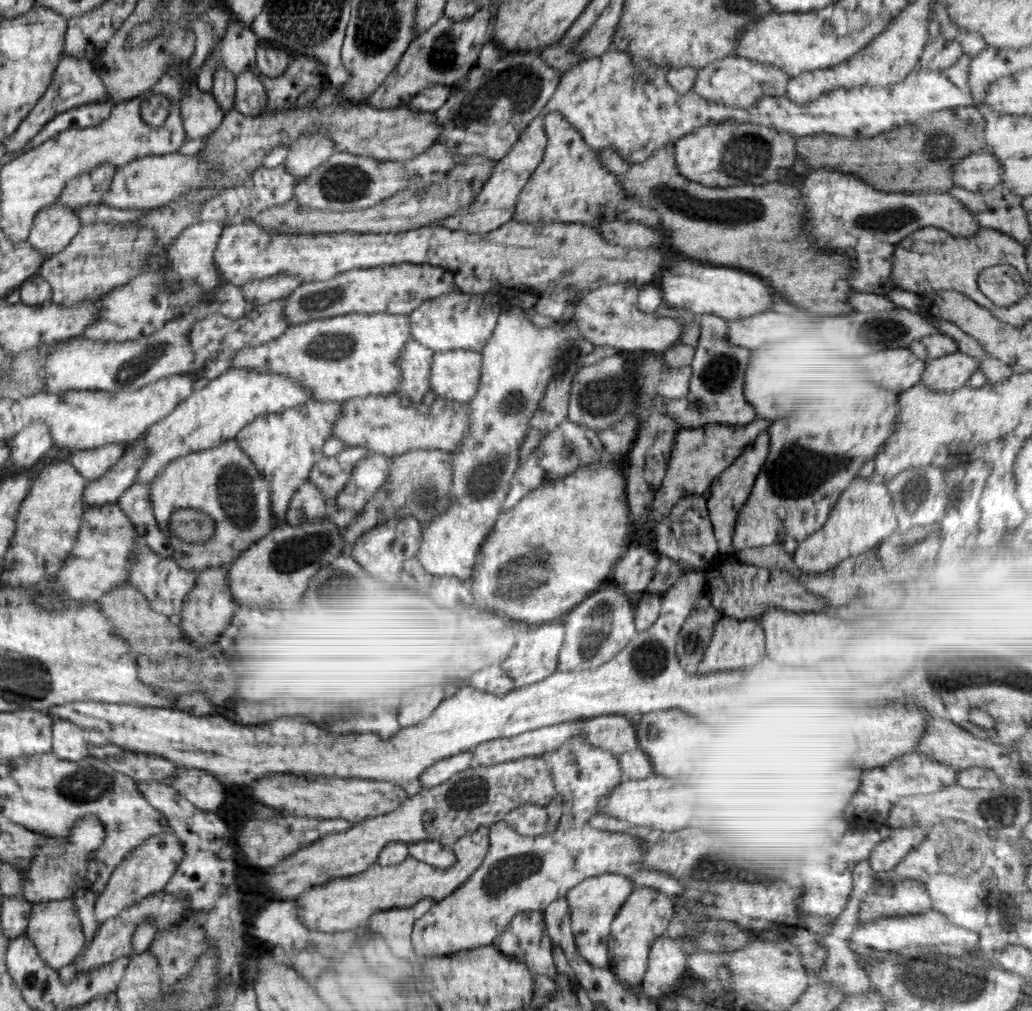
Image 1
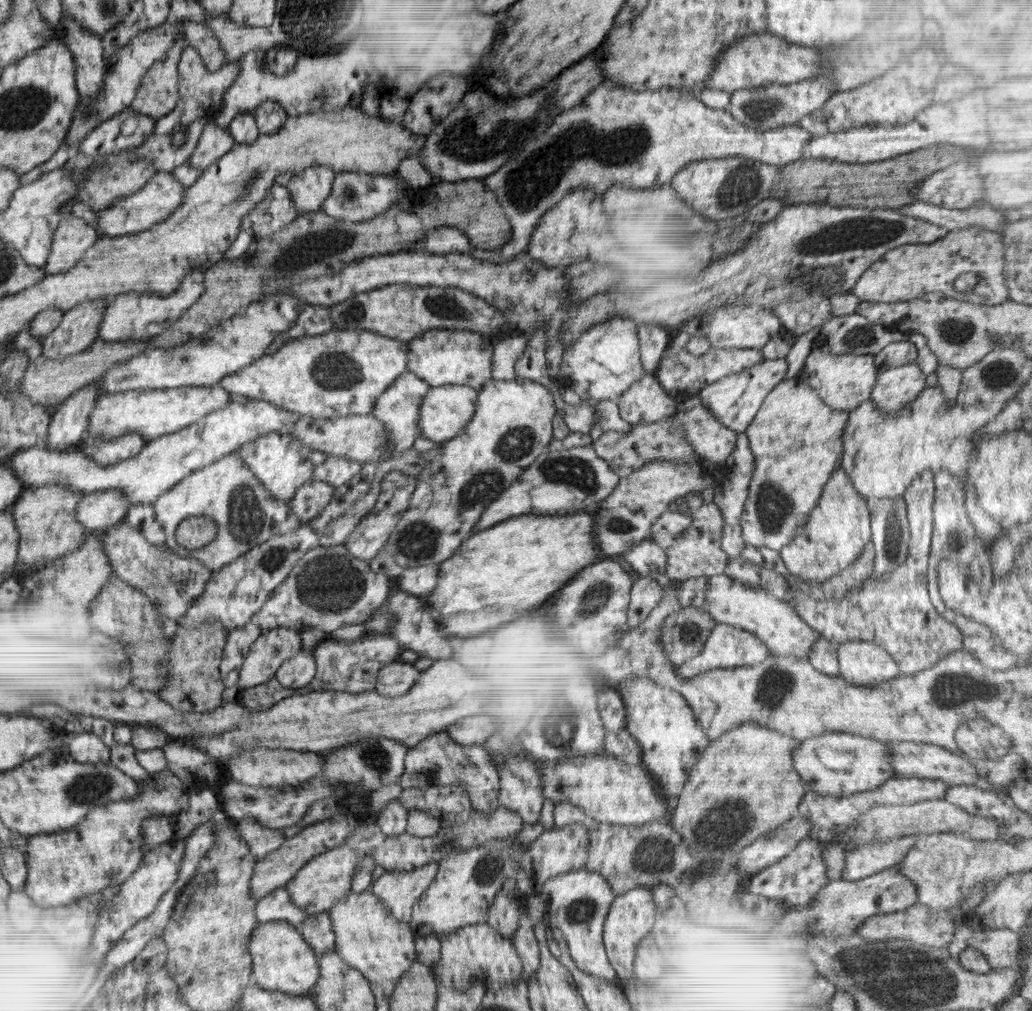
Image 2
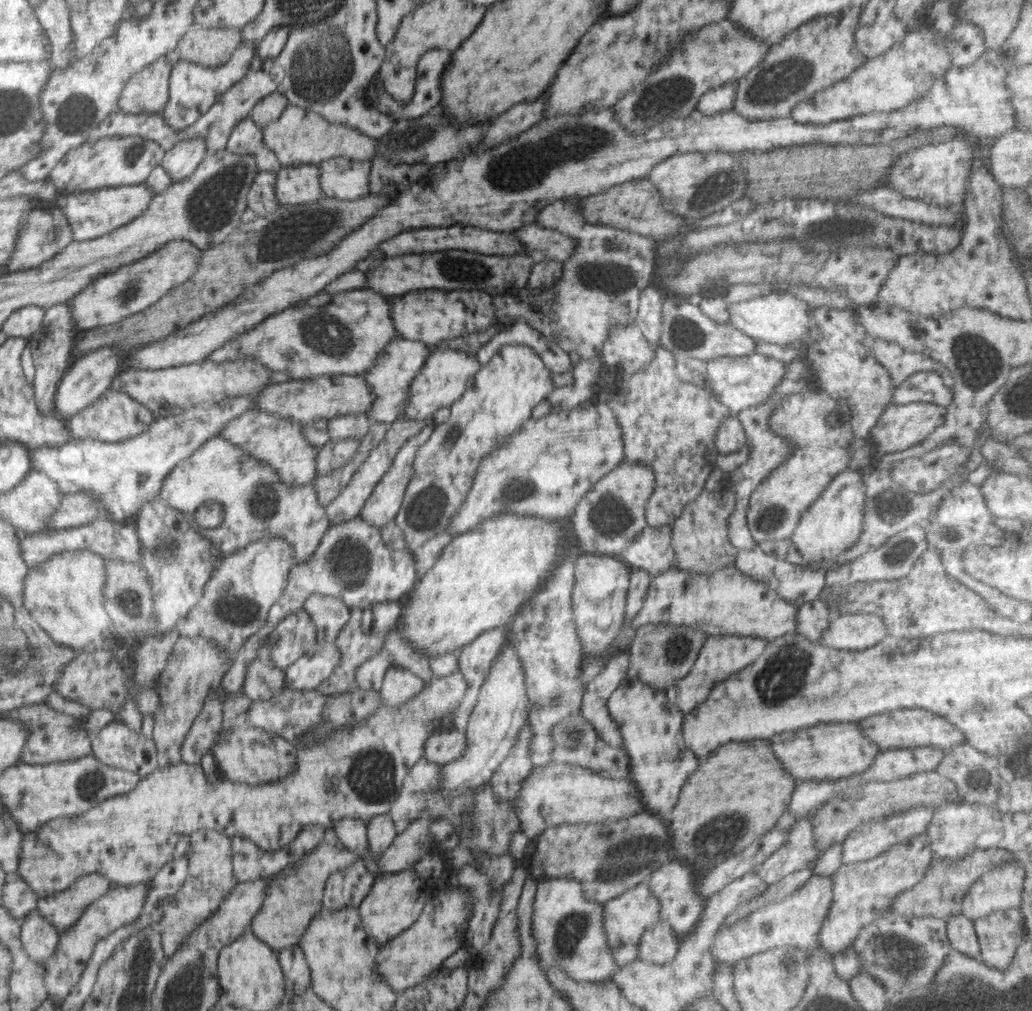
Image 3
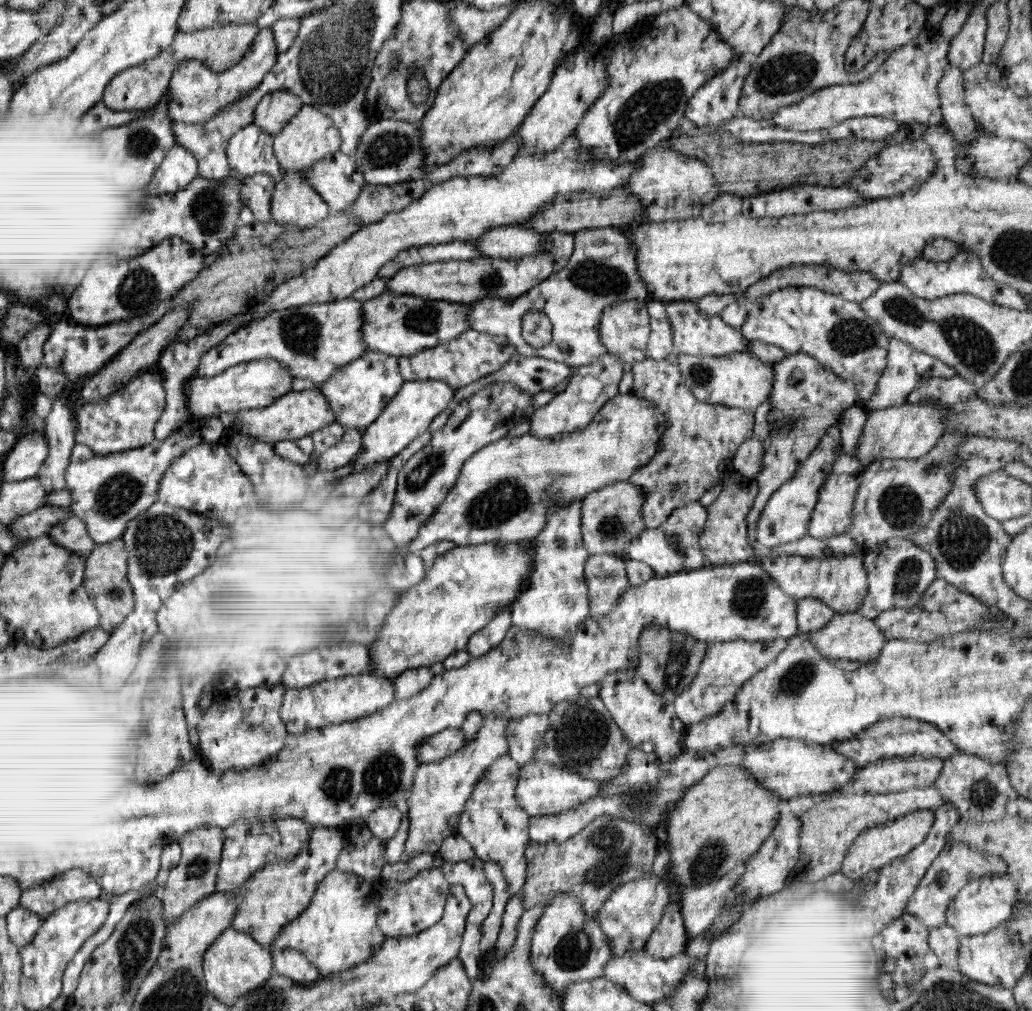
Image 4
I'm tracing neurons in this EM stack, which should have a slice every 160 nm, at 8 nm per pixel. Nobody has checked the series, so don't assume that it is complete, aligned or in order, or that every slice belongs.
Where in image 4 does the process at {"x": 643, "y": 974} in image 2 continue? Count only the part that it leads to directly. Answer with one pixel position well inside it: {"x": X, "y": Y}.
{"x": 668, "y": 939}

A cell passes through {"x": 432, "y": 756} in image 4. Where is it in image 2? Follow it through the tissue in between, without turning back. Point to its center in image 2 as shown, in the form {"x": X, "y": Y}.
{"x": 472, "y": 731}

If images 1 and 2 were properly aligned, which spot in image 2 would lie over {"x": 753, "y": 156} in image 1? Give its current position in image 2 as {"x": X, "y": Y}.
{"x": 762, "y": 180}

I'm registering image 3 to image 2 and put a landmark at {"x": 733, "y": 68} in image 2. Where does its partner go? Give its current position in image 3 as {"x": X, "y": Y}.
{"x": 721, "y": 63}

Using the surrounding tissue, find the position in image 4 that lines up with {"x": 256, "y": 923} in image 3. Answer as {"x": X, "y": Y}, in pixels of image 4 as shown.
{"x": 253, "y": 925}

